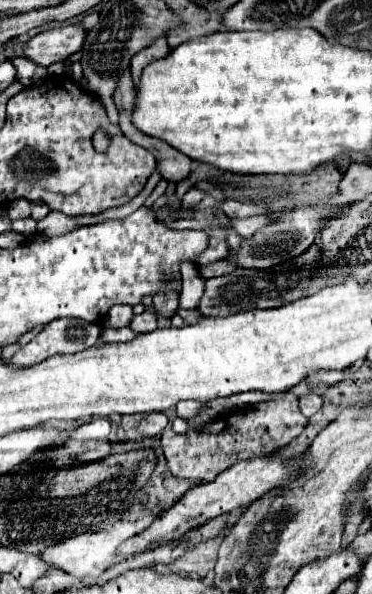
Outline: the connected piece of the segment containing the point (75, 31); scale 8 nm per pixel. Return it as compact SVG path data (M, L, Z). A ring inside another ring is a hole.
M81 24L47 30L31 38L23 46L21 56L39 66L51 66L79 52L83 46L83 40L85 40L85 30L81 28Z

